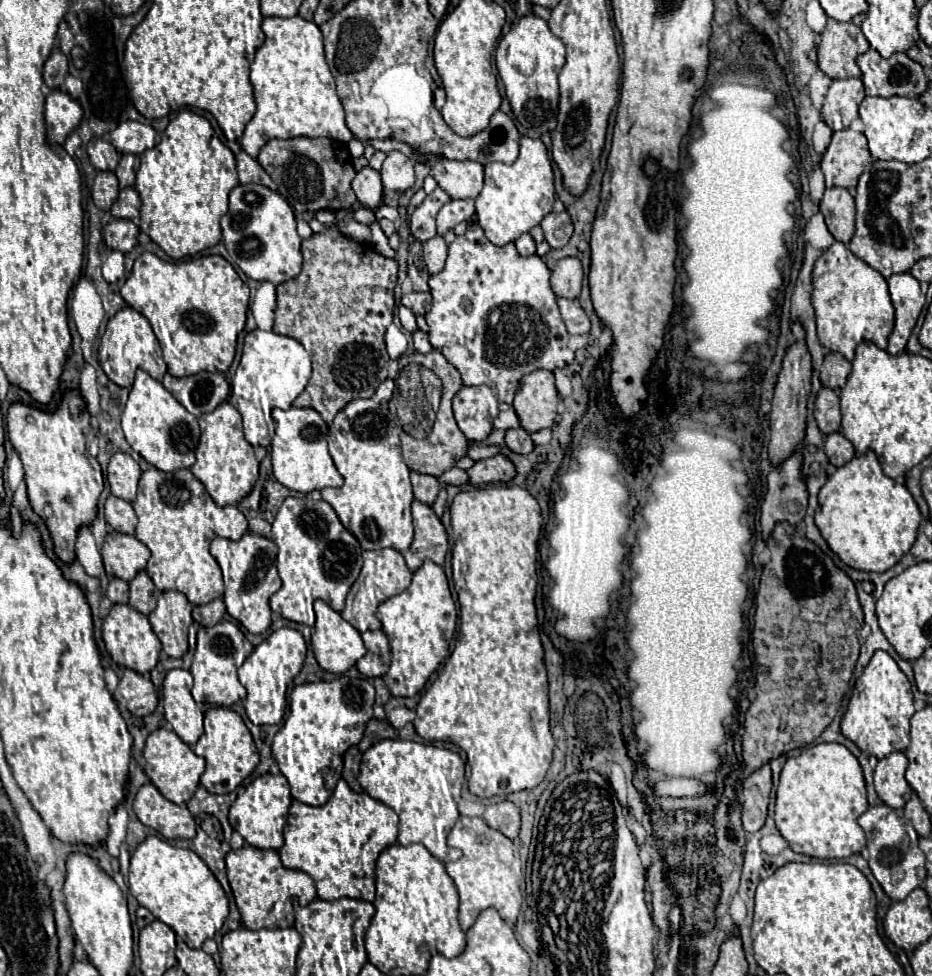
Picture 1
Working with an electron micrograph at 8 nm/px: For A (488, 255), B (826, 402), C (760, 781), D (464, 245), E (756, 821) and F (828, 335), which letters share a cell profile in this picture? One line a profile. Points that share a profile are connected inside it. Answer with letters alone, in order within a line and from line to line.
A D
B
C E
F

